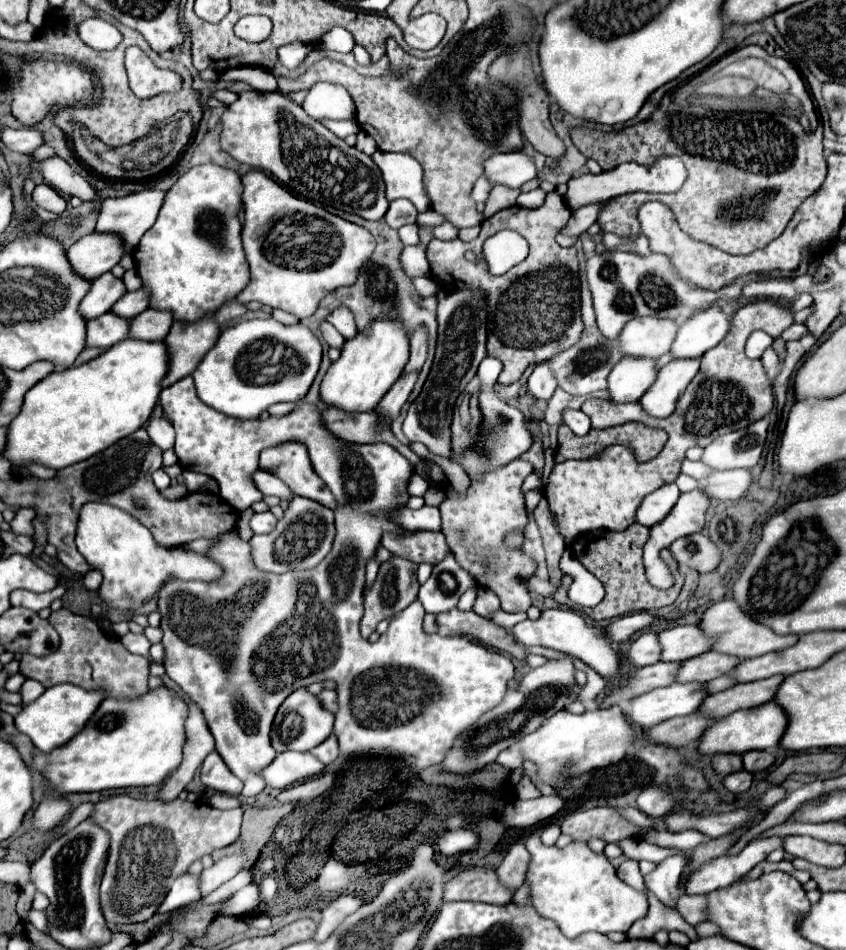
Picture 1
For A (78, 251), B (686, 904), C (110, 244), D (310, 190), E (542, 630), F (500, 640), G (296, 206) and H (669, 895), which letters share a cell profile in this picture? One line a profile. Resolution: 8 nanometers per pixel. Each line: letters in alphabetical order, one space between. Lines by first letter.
A C
B
D
E
F
G
H

